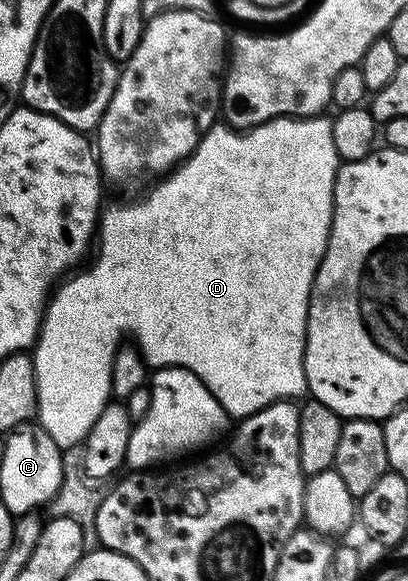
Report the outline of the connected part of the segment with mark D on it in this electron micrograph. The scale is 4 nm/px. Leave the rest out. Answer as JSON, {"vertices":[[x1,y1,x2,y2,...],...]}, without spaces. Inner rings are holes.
{"vertices":[[323,115,277,117,274,121,266,121,263,125,256,125,254,129,246,131,236,131,223,123,216,124,199,140,199,146,191,152,191,156,166,174,158,182,160,185,156,189,148,191,147,197,133,202,132,205,111,205,102,210,97,226,99,254,96,255,95,262,84,273,76,272,71,275,76,277,68,276,52,292,47,302,47,312,43,315,43,328,40,329,33,346,37,421,47,432,49,439,53,439,53,443,57,443,60,449,71,451,86,441,87,432,91,430,93,423,97,423,97,415,101,415,104,405,108,404,112,396,111,364,115,358,111,349,117,352,124,340,123,333,132,333,135,336,134,344,143,354,148,366,187,369,197,375,201,383,205,383,207,390,215,396,217,403,221,403,224,411,235,419,261,411,274,401,294,398,295,389,291,385,306,386,303,352,307,338,309,299,319,264,329,243,331,216,335,210,335,175,341,164,333,147,331,121,325,118]]}

